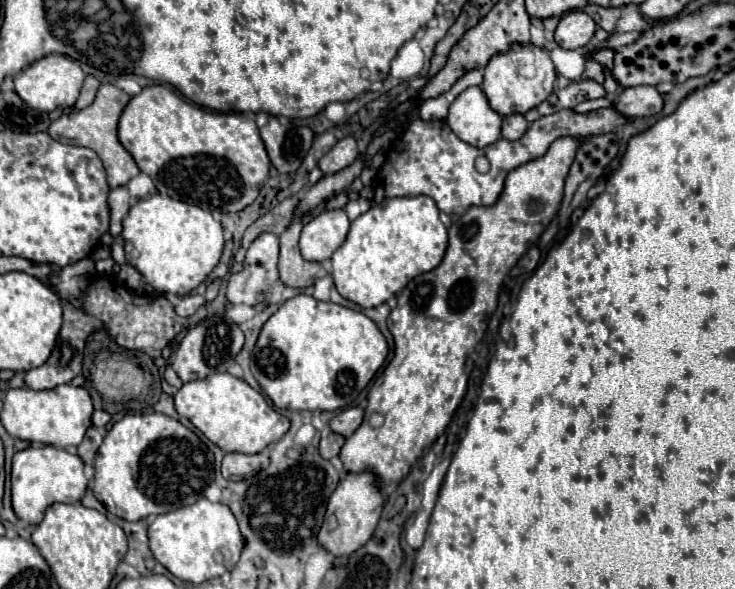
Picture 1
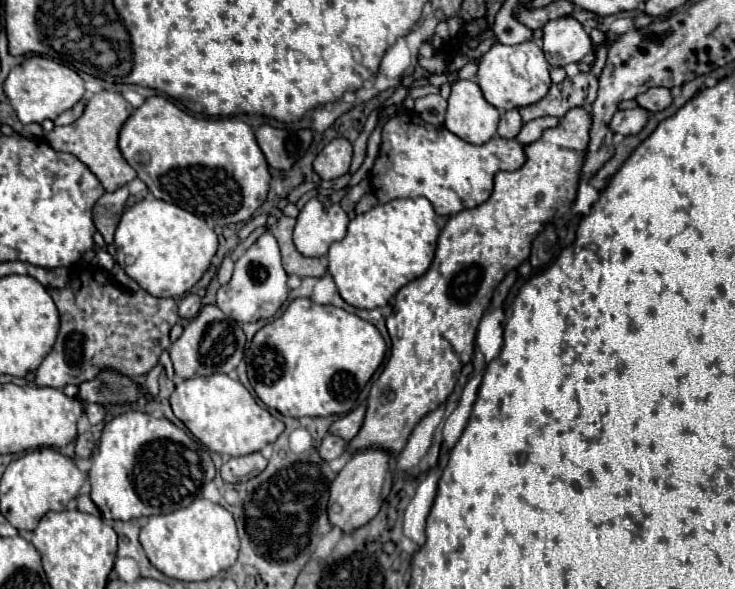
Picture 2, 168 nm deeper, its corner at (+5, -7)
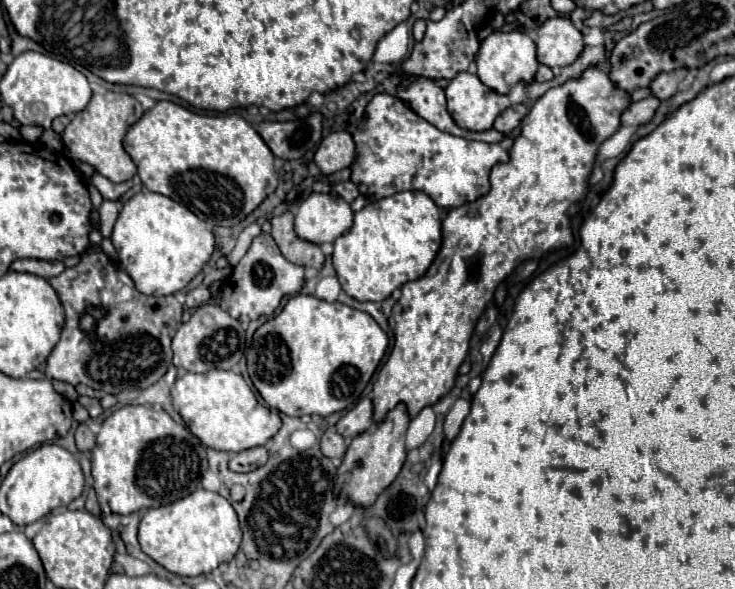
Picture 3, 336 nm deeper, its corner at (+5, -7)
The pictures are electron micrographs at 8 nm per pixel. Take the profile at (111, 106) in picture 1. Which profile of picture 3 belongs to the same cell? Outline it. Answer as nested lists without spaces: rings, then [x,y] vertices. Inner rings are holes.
[[[105,92],[105,94],[93,94],[89,106],[75,114],[69,126],[63,132],[63,142],[69,150],[69,156],[79,162],[91,164],[99,174],[109,178],[111,182],[125,182],[131,180],[137,174],[137,166],[133,164],[131,156],[123,148],[123,136],[141,116],[143,116],[141,104],[121,92]]]

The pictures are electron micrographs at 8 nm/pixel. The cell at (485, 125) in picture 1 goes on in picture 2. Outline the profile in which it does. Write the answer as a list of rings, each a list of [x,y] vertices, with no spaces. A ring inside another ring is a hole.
[[[459,80],[451,88],[445,128],[469,144],[485,144],[497,132],[501,112],[491,106],[477,82]]]

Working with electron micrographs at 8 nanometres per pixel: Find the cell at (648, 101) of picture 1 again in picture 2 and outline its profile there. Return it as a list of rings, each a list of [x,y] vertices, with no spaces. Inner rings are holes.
[[[649,88],[647,92],[639,94],[637,98],[637,106],[645,108],[647,112],[661,112],[671,104],[671,92],[667,88]]]

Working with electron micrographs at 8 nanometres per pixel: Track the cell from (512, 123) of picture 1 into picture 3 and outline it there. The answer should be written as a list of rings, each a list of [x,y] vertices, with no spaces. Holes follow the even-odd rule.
[[[525,104],[509,106],[507,110],[503,110],[503,112],[497,116],[493,128],[495,128],[497,132],[511,134],[511,132],[521,124],[521,120],[525,118],[525,114],[527,114],[527,106],[525,106]]]

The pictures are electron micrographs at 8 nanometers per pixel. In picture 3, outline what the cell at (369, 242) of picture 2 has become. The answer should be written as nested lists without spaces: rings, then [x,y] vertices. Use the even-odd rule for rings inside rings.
[[[399,192],[389,198],[373,200],[363,210],[355,212],[355,222],[349,232],[335,240],[333,266],[343,290],[355,300],[385,300],[395,288],[421,278],[441,248],[441,216],[435,202],[425,192]]]

